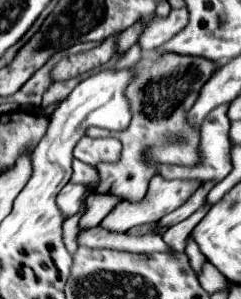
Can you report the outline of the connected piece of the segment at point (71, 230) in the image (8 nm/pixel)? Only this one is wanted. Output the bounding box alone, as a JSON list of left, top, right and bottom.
[62,205,84,254]

